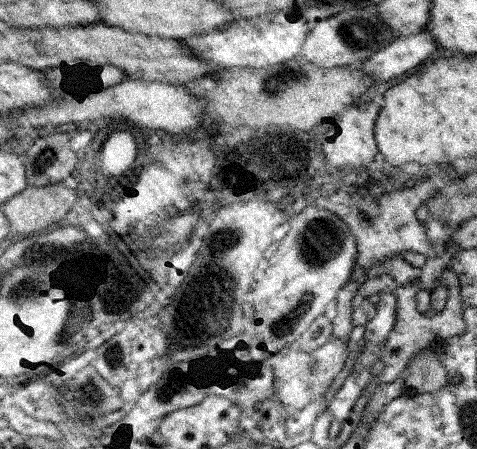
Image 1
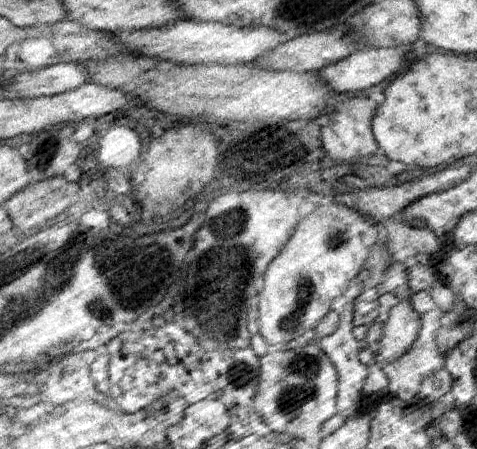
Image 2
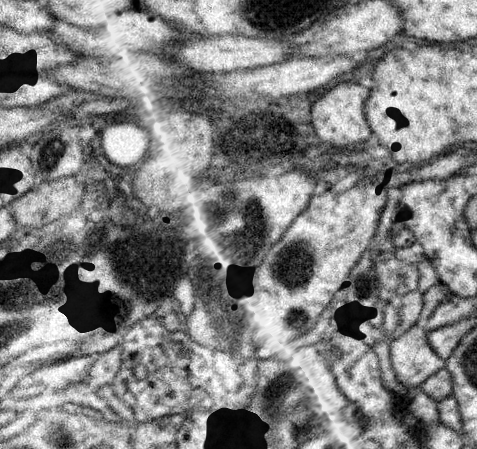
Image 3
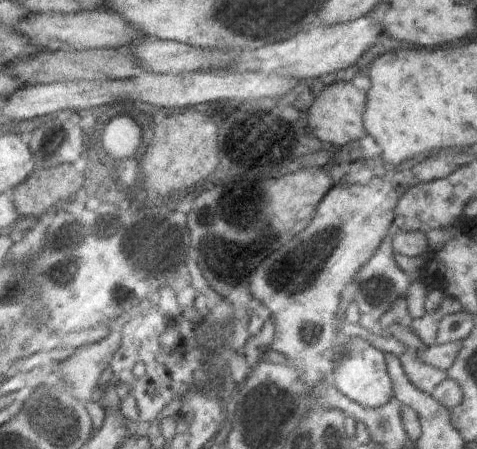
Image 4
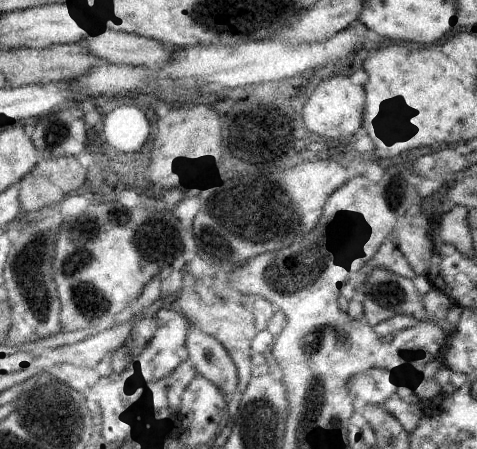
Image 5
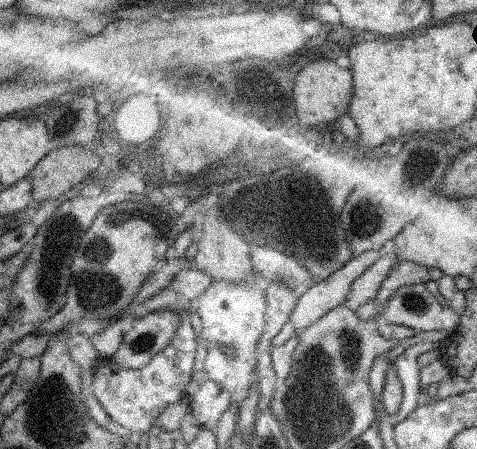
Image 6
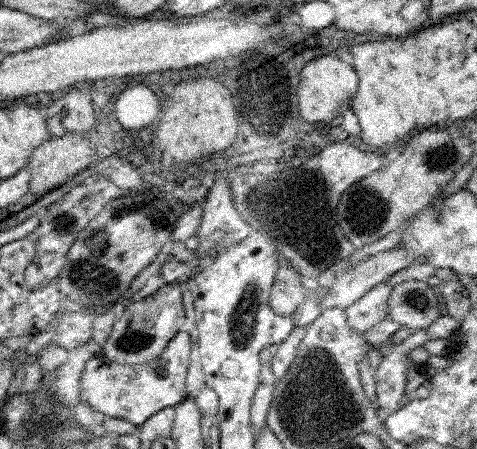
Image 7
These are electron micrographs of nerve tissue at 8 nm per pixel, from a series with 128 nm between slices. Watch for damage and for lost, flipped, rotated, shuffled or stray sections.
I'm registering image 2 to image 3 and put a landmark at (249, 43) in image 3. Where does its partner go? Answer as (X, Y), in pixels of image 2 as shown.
(252, 50)

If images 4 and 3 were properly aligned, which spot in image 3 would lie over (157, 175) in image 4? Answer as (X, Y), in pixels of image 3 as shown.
(162, 181)

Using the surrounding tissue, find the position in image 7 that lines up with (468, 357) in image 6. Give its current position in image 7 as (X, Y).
(463, 355)

